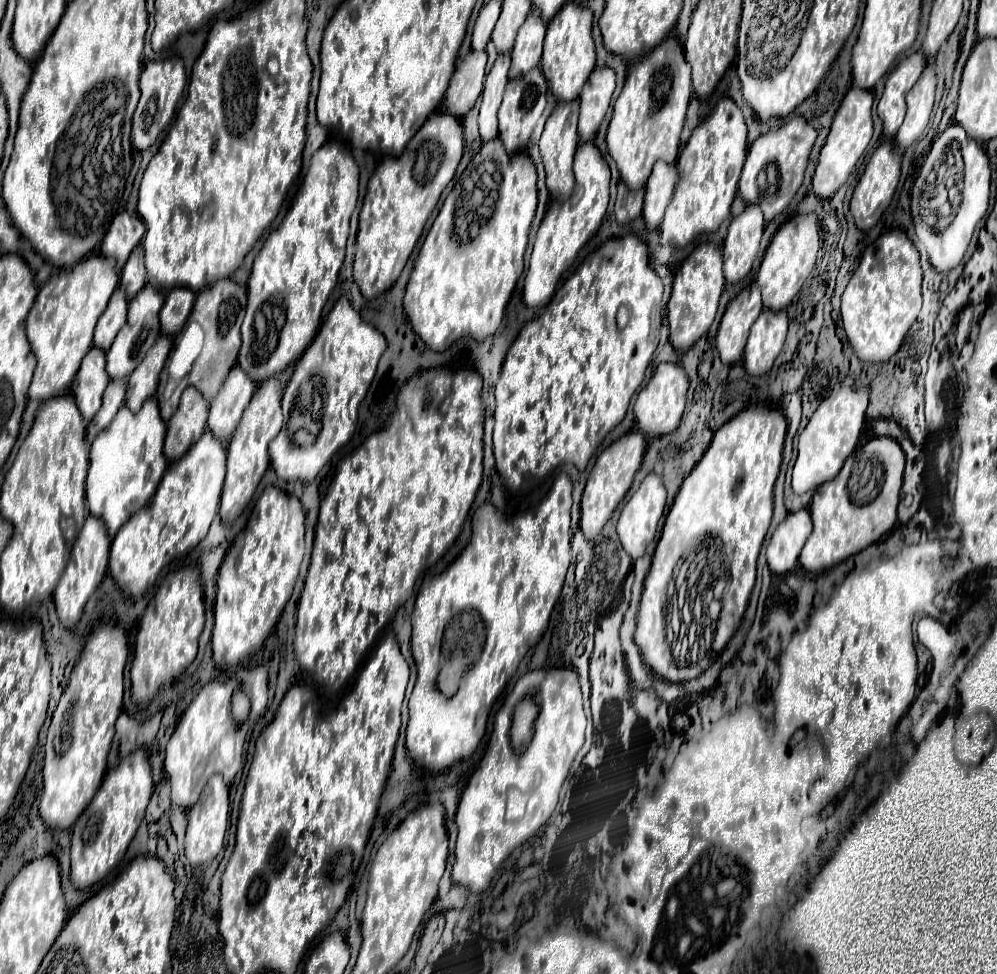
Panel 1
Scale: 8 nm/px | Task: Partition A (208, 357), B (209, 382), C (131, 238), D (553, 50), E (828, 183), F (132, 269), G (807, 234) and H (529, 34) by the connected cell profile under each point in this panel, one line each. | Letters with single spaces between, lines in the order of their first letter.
A B
C
D
E
F
G
H

